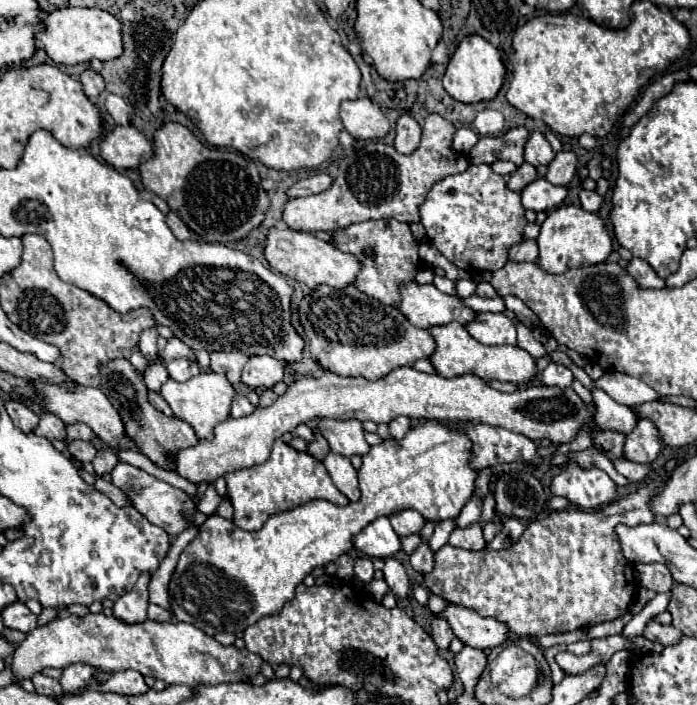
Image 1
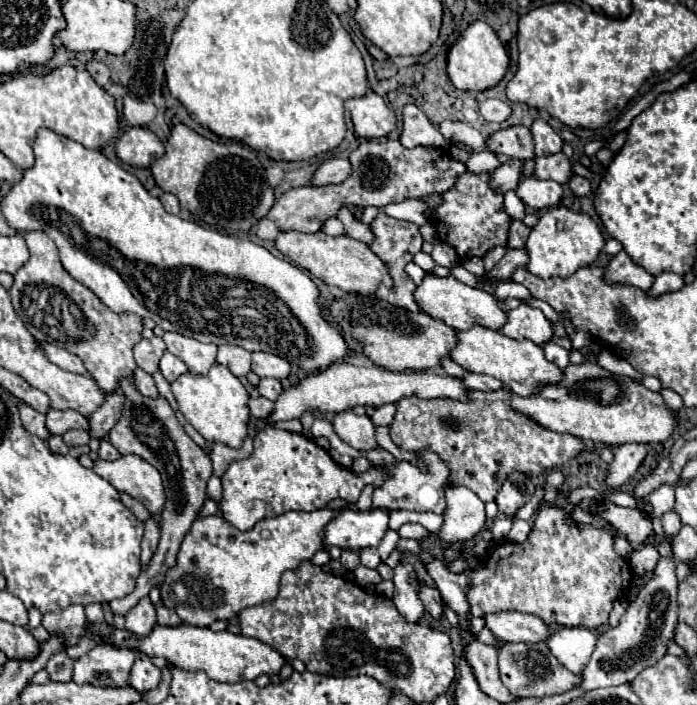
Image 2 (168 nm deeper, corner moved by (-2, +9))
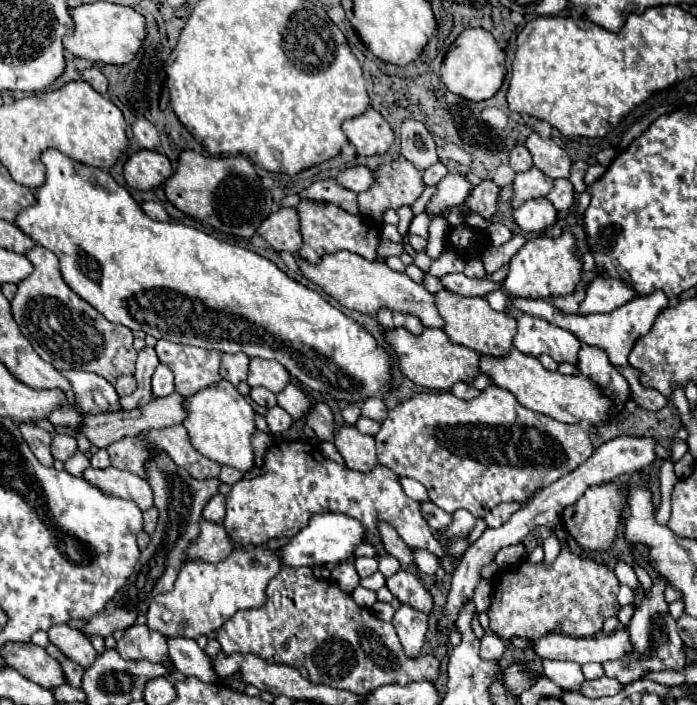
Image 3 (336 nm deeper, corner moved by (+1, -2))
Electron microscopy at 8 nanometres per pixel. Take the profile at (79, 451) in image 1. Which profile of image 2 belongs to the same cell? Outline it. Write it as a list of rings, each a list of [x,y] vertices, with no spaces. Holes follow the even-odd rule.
[[[69,430],[63,434],[63,440],[67,446],[85,446],[85,444],[89,444],[89,432],[87,430]]]

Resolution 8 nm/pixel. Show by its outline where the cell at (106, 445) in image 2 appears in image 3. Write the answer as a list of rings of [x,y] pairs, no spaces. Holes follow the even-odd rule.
[[[98,449],[98,453],[92,455],[90,463],[92,463],[92,467],[96,467],[96,469],[106,469],[106,467],[110,467],[108,451],[106,451],[106,449]]]

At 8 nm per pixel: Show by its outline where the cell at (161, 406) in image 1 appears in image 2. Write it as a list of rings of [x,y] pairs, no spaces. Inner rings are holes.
[[[137,368],[137,370],[133,372],[133,376],[135,376],[135,384],[137,384],[137,388],[139,388],[139,392],[141,392],[143,396],[159,398],[159,390],[157,390],[151,374],[147,374],[147,372],[143,372],[143,370]]]

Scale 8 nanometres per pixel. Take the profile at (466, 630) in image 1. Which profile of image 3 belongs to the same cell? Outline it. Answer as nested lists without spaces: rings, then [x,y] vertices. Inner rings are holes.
[[[620,627],[616,629],[614,633],[610,635],[594,635],[594,637],[570,637],[570,635],[558,635],[558,633],[548,633],[544,635],[542,639],[538,639],[536,643],[530,643],[526,639],[518,639],[514,637],[512,639],[512,645],[518,647],[518,649],[532,649],[538,657],[542,659],[562,659],[562,661],[576,661],[580,665],[584,663],[590,663],[590,661],[598,661],[598,663],[604,663],[604,661],[616,661],[628,653],[634,651],[632,647],[632,641],[630,641],[630,635],[626,631],[626,627]]]

